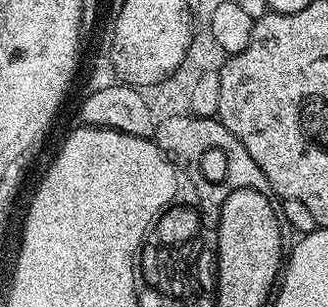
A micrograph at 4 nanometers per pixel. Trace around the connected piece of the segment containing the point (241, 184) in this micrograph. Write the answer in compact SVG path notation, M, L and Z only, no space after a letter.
M193 114L157 120L153 142L158 144L163 155L178 169L183 169L182 167L197 168L201 155L207 153L208 149L222 149L225 156L228 157L225 184L231 190L250 188L266 194L271 192L264 173L260 172L260 167L248 156L248 149L244 149L244 145L240 145L240 141L236 141L236 137L232 137L232 133L228 133L228 129L224 129L224 125L216 117L206 118Z

